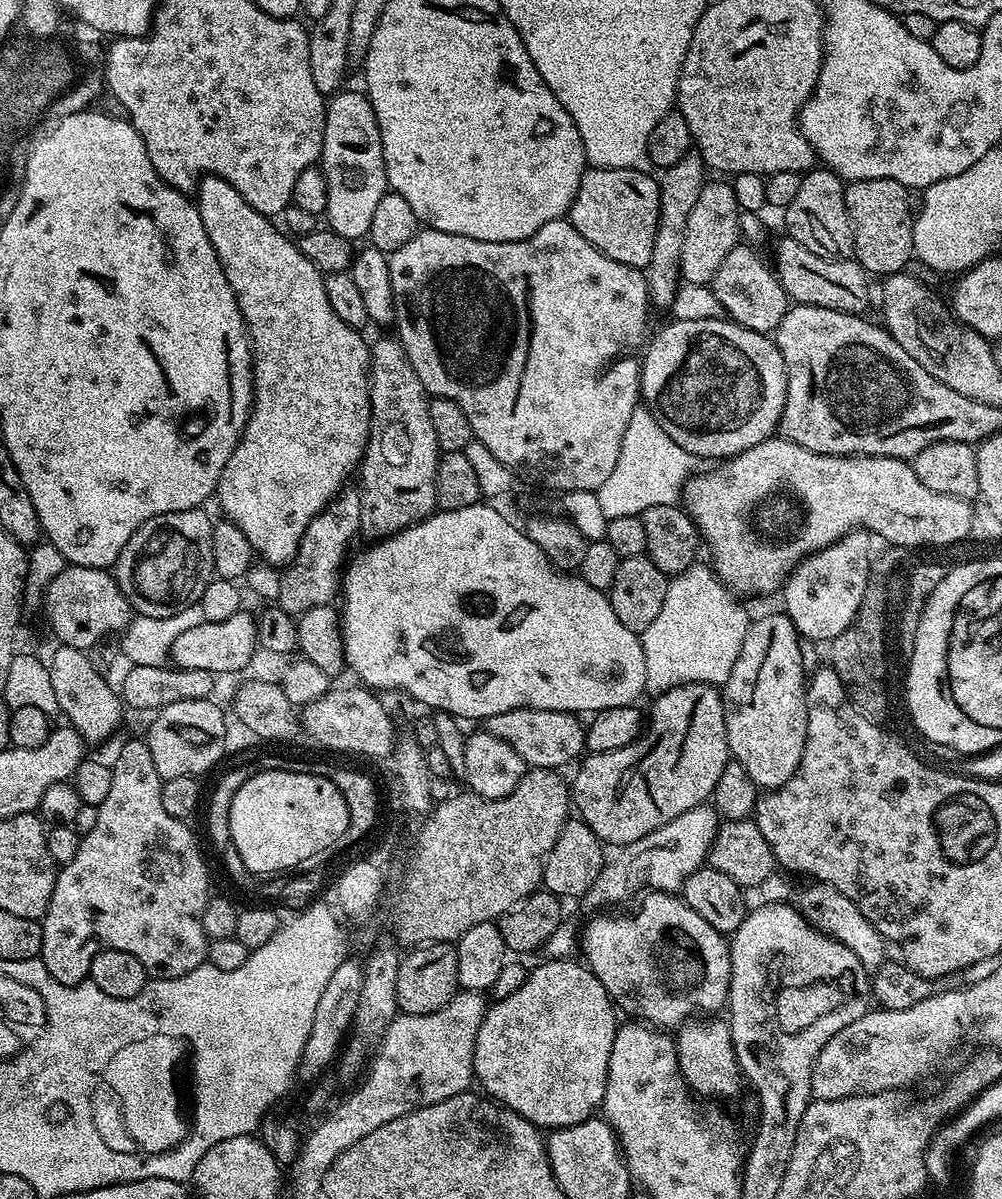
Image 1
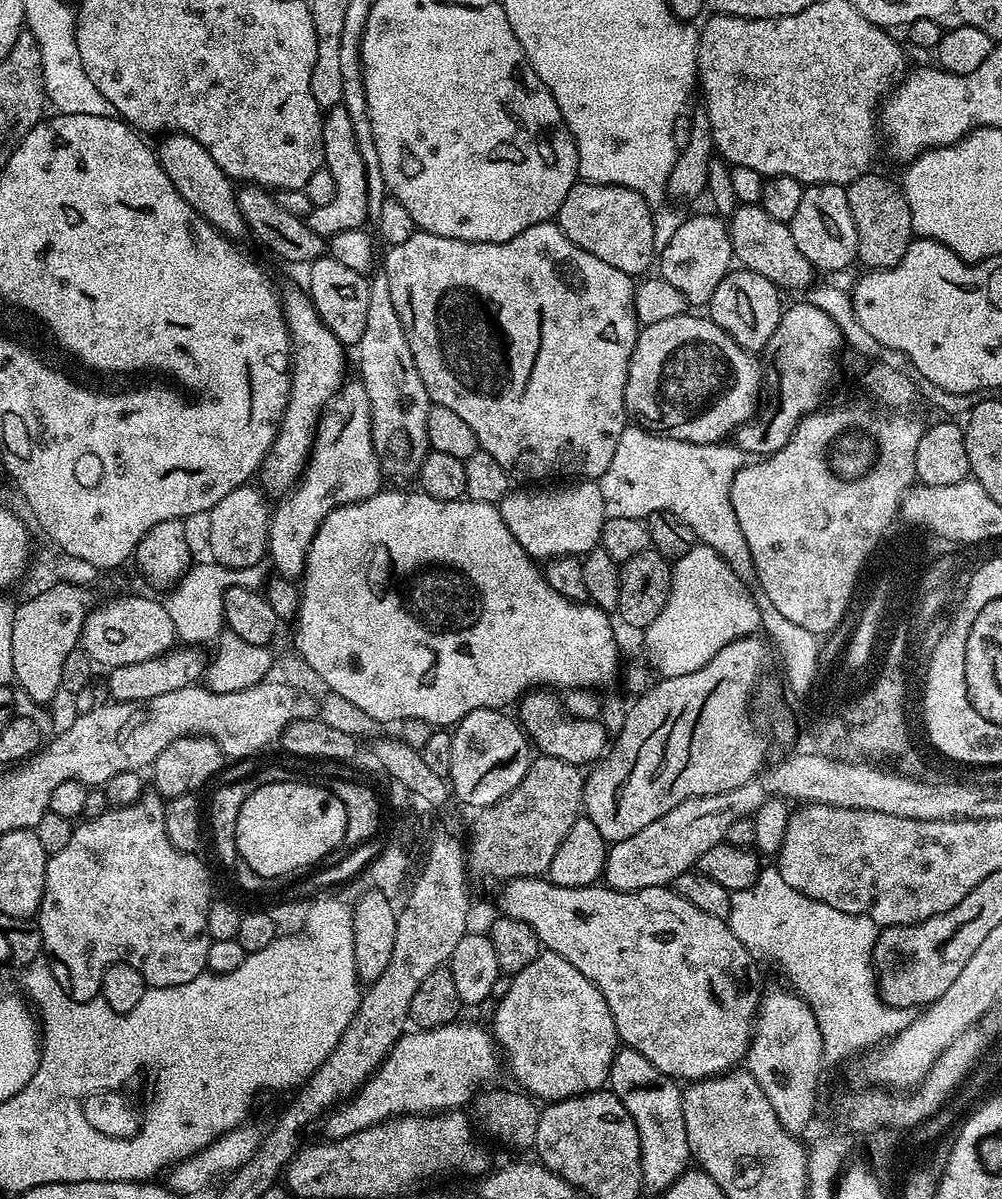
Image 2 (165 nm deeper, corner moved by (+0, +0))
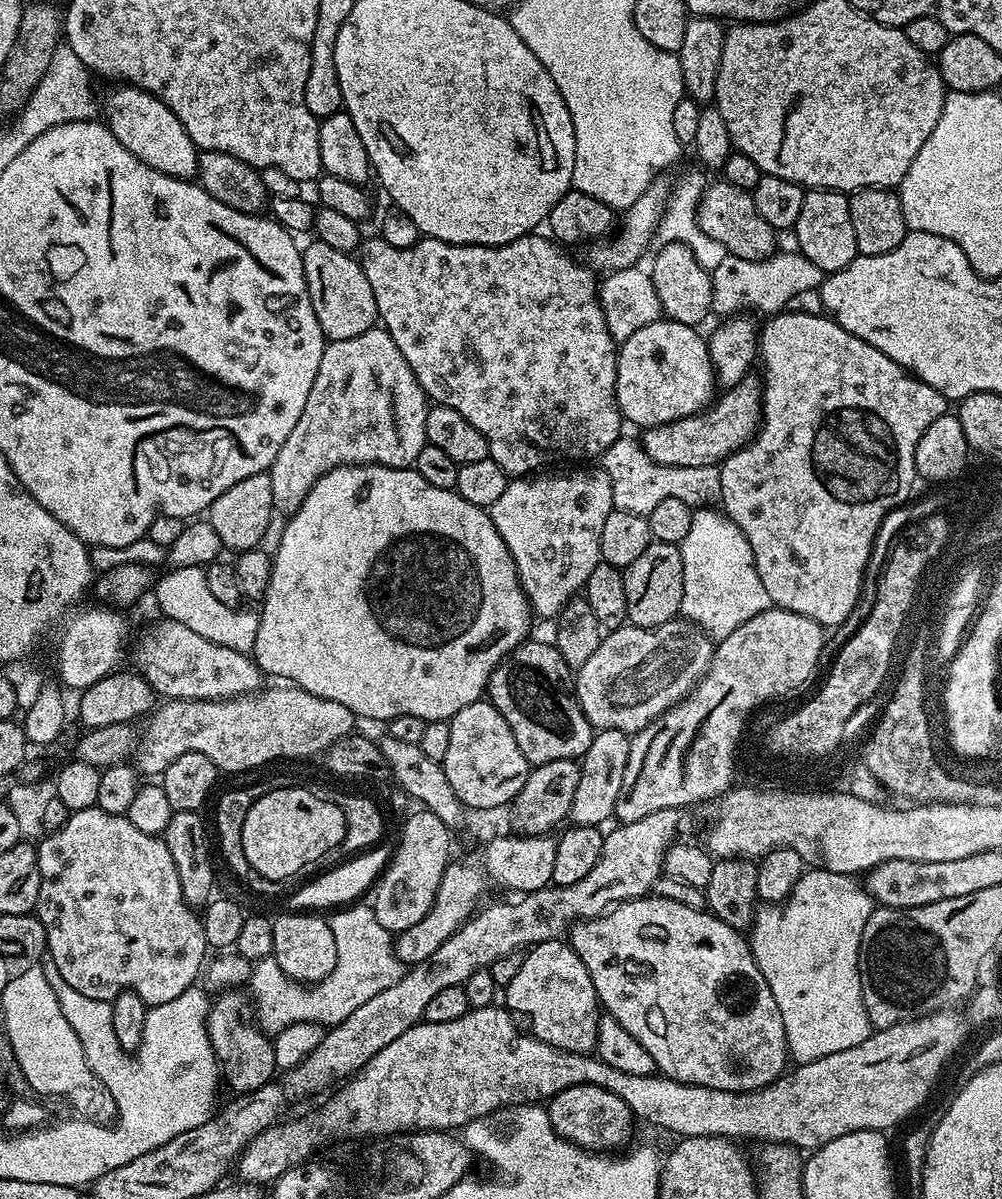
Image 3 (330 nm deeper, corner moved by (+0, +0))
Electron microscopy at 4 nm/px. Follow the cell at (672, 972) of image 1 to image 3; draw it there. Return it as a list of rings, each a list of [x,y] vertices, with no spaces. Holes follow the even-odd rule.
[[[655,894],[642,896],[639,900],[625,900],[623,904],[617,904],[615,908],[605,912],[603,916],[579,921],[570,929],[572,949],[578,954],[578,958],[582,958],[582,966],[586,966],[590,982],[594,982],[596,998],[602,1005],[603,1011],[613,1016],[630,1034],[634,1034],[634,1038],[638,1038],[642,1046],[646,1046],[650,1058],[654,1058],[657,1069],[663,1075],[683,1084],[706,1086],[714,1090],[752,1092],[756,1088],[772,1084],[779,1076],[785,1075],[790,1064],[790,1053],[782,1014],[778,1014],[778,1002],[774,1002],[774,994],[766,978],[762,978],[762,970],[758,970],[754,962],[749,941],[745,937],[743,940],[740,936],[743,935],[737,929],[731,928],[707,910],[691,908],[682,902],[674,902],[670,898],[662,898]]]

